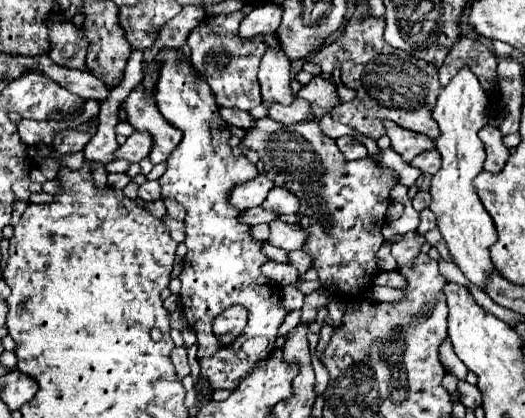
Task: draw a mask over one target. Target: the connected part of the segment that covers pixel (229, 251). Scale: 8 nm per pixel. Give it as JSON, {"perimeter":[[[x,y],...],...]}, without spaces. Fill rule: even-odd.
{"perimeter":[[[166,50],[166,54],[162,54],[162,74],[158,80],[158,90],[154,92],[154,100],[162,116],[184,134],[178,150],[174,150],[174,154],[166,162],[168,170],[160,178],[160,186],[162,186],[164,198],[174,198],[186,208],[184,222],[186,222],[188,254],[184,258],[184,270],[180,274],[180,282],[182,282],[180,298],[182,298],[182,312],[188,320],[188,326],[198,336],[200,378],[204,378],[212,390],[218,390],[218,388],[234,390],[258,362],[262,362],[264,358],[272,354],[276,338],[278,338],[278,328],[288,314],[288,310],[282,306],[280,286],[260,272],[260,266],[270,260],[262,252],[264,242],[254,240],[250,236],[250,226],[238,220],[240,210],[234,208],[228,200],[230,190],[240,182],[254,180],[258,176],[258,170],[250,160],[246,160],[246,156],[234,156],[232,146],[228,144],[232,134],[228,130],[228,124],[220,116],[220,104],[216,102],[214,94],[210,94],[210,86],[206,86],[206,82],[202,82],[194,74],[194,68],[188,62],[178,62],[178,50]],[[234,304],[242,304],[248,310],[248,324],[244,332],[240,334],[240,338],[236,338],[230,346],[220,346],[220,342],[216,340],[212,332],[212,322],[218,314],[222,314],[226,308]]]}

